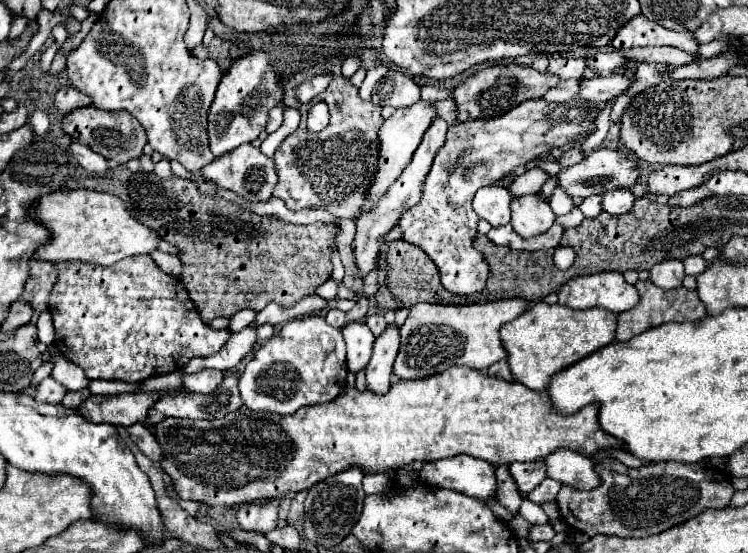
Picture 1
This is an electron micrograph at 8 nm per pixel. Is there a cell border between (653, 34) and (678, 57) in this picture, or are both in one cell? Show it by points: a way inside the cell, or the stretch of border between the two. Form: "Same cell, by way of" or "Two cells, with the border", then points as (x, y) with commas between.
Two cells, with the border (621, 52), (626, 51), (626, 49), (638, 47), (669, 46), (685, 50), (686, 52), (692, 54), (696, 53)

